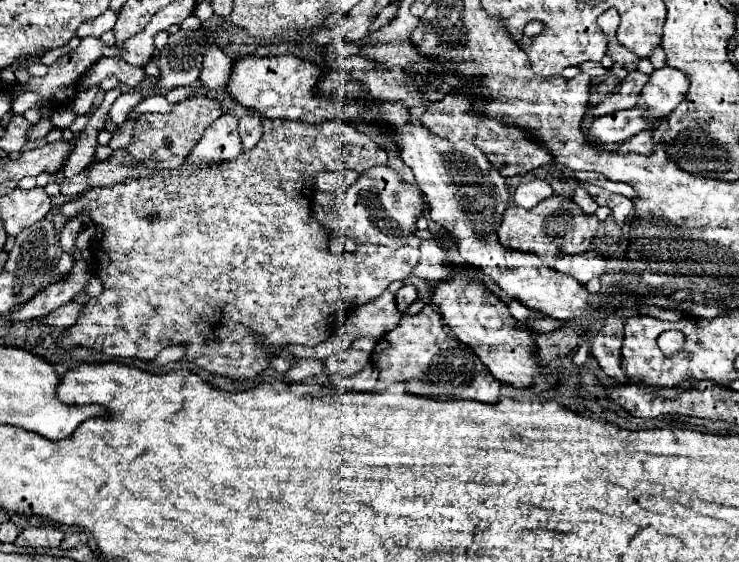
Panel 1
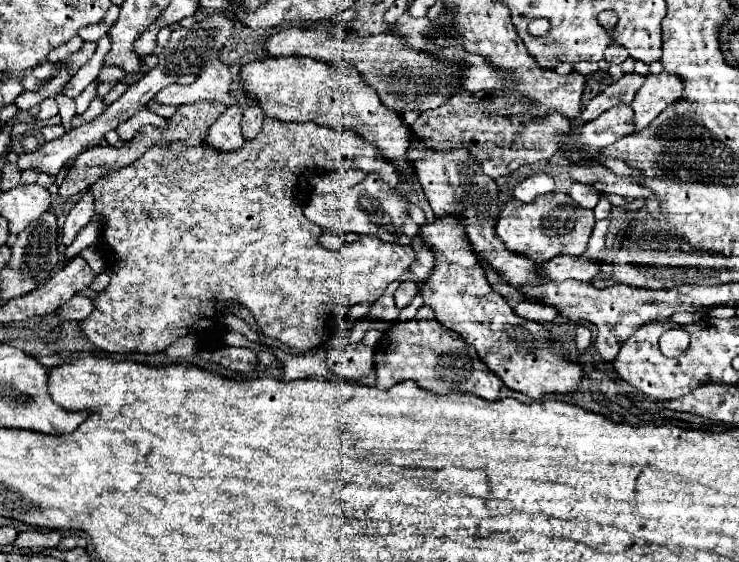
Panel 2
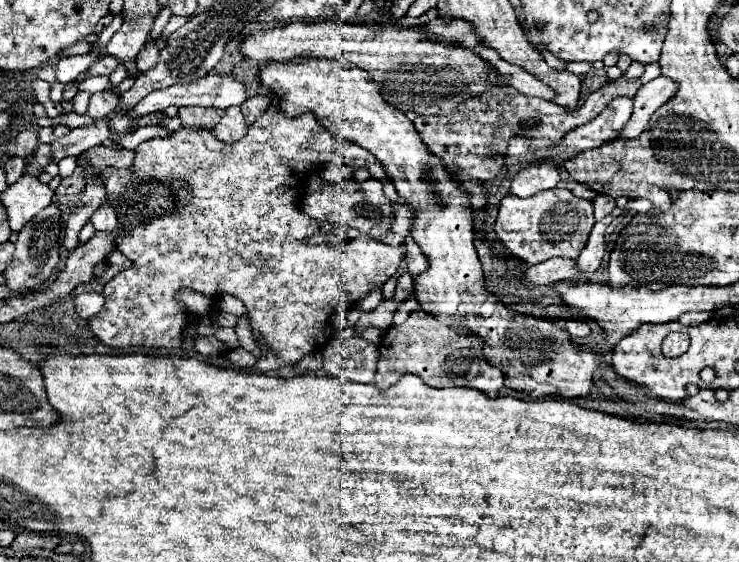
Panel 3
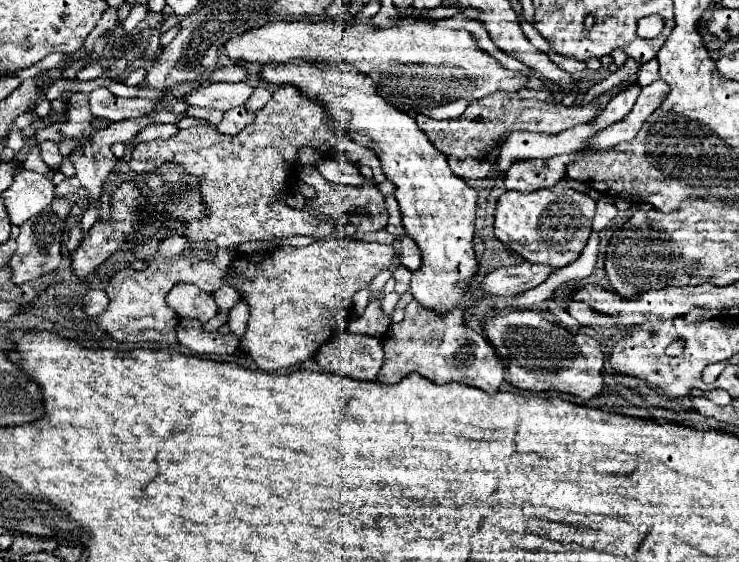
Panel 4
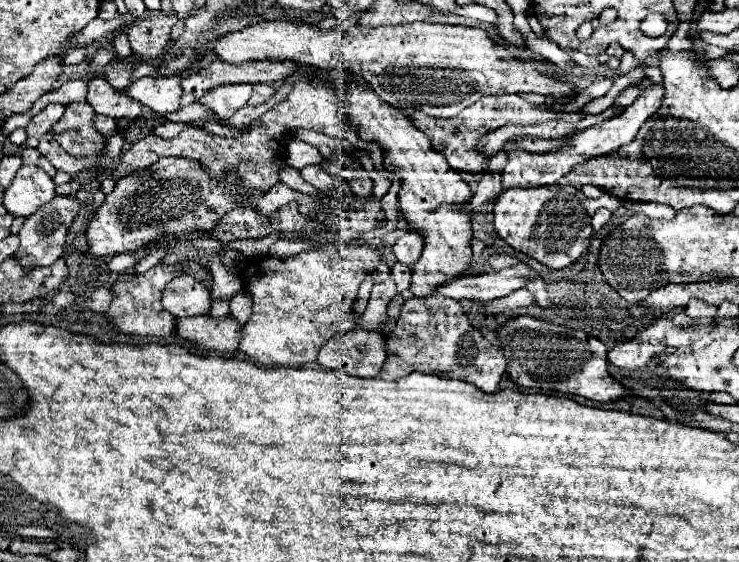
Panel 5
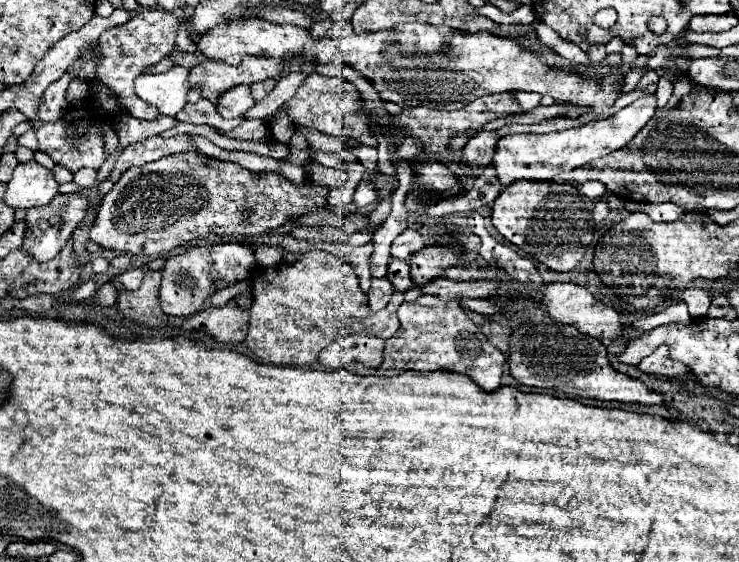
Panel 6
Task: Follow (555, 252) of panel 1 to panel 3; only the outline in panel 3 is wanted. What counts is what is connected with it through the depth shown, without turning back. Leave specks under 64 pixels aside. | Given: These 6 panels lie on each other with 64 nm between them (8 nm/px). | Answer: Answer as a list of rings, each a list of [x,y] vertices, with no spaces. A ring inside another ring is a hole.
[[[548,190],[548,192],[540,192],[536,196],[530,196],[528,200],[520,200],[518,196],[506,196],[502,200],[502,206],[498,210],[498,220],[494,226],[494,232],[498,234],[498,240],[506,246],[506,250],[528,262],[528,246],[530,244],[542,244],[546,242],[548,246],[552,244],[552,248],[556,248],[556,244],[566,242],[568,248],[568,256],[570,258],[578,258],[578,254],[582,252],[582,248],[586,246],[586,240],[590,236],[590,230],[594,226],[594,214],[592,214],[592,202],[576,198],[570,190]]]

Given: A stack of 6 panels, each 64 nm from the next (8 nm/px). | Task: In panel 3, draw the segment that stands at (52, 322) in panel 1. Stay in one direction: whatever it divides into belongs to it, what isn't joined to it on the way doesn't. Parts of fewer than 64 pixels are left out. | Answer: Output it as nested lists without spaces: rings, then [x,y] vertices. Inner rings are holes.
[[[96,292],[78,294],[78,296],[74,296],[74,306],[76,306],[76,314],[80,318],[90,318],[96,312],[100,312],[100,308],[104,306],[104,296],[96,294]]]

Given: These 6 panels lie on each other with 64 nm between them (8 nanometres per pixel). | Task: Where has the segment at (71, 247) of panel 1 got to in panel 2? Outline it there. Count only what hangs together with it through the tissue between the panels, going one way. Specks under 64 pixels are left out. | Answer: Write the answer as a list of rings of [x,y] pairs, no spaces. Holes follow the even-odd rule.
[[[84,192],[82,200],[70,210],[68,220],[62,228],[62,244],[70,246],[72,240],[76,238],[76,234],[92,220],[94,212],[92,212],[92,196],[88,196],[88,192]]]

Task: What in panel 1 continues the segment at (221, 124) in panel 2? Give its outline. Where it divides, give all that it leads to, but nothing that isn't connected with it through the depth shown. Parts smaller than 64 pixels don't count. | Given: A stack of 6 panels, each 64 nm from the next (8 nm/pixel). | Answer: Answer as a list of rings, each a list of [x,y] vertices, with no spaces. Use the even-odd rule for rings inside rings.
[[[224,114],[196,142],[186,162],[188,166],[196,166],[196,164],[214,166],[226,160],[234,160],[240,154],[242,152],[240,152],[240,136],[238,136],[238,118]]]

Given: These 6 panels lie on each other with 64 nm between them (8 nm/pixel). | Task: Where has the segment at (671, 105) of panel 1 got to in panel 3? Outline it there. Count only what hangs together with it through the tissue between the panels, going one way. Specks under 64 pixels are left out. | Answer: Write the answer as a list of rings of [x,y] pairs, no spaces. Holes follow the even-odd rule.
[[[658,76],[642,84],[634,96],[634,114],[624,132],[620,132],[620,138],[636,138],[640,132],[644,132],[650,116],[676,94],[676,88],[676,82],[666,76]]]

